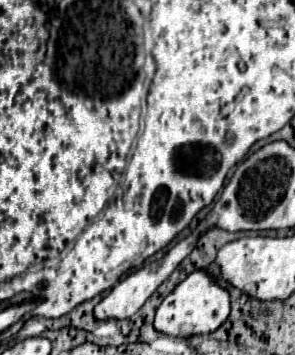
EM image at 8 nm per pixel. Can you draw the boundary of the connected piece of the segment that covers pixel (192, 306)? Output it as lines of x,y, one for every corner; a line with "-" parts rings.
208,269
192,271
184,281
180,281
170,295
164,297
156,311
154,327
166,335
200,335
218,329
230,313
230,295
224,287
216,285
216,279

